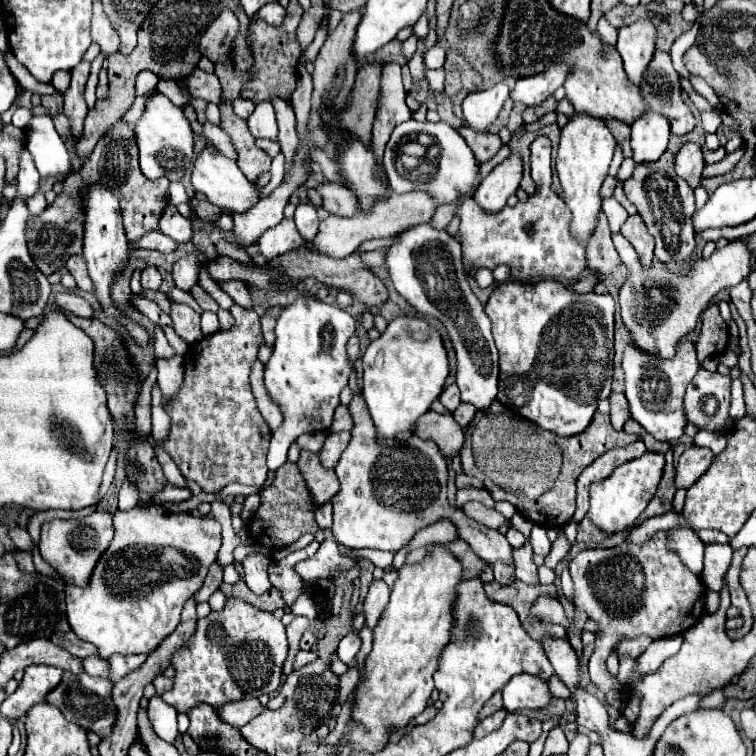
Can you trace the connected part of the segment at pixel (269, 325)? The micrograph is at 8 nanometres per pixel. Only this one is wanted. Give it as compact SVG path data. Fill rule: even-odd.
M272 307L262 317L262 335L264 335L264 343L268 347L274 345L274 325L276 325L276 319L278 319L280 311L282 311L282 307Z

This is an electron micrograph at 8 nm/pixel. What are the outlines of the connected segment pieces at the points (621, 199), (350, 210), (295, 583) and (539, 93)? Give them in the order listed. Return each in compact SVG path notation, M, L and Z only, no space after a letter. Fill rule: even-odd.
M618 183L618 187L616 187L616 191L614 191L614 197L616 197L616 201L628 211L628 215L636 215L638 211L636 211L636 207L626 199L626 195L624 195L624 191L622 191L622 183Z
M324 183L318 185L316 191L322 197L322 209L328 211L330 215L352 217L358 211L358 201L340 183Z
M312 541L308 547L290 553L286 559L270 563L270 567L268 567L270 583L274 589L278 589L282 593L282 599L292 599L292 601L298 599L298 595L302 593L302 579L294 571L294 565L302 559L312 557L316 551L318 551L318 541Z
M550 67L550 71L544 71L542 75L536 75L530 79L518 79L510 93L510 99L514 103L540 105L564 83L568 73L570 73L570 67Z

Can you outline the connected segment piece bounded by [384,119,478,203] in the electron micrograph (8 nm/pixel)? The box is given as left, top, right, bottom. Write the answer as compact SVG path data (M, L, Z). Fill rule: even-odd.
M414 119L406 121L406 123L400 123L392 137L390 137L384 151L384 169L386 169L386 175L388 181L390 181L390 187L394 193L410 193L410 191L430 191L438 203L452 203L456 201L462 193L470 193L476 183L478 183L478 161L474 159L474 153L470 151L470 147L466 145L466 141L458 135L458 131L454 127L450 127L448 123L444 121L438 121L438 123L430 123L430 121L424 121L424 123L418 123ZM418 133L428 133L430 137L434 137L436 141L436 147L438 147L438 161L432 163L432 173L428 173L426 177L420 175L416 181L400 175L396 171L396 157L398 157L398 145L402 143L404 137L408 135L418 135Z

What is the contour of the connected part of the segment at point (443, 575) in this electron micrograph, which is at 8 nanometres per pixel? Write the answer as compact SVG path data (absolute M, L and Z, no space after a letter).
M430 545L432 549L426 549L426 555L418 563L404 563L398 569L398 579L392 587L390 603L378 621L378 627L374 629L374 649L368 655L364 663L366 681L356 691L356 705L352 711L352 719L358 723L350 729L350 745L360 751L376 753L388 743L388 729L400 729L406 727L410 719L414 719L418 713L424 711L430 693L434 689L432 675L438 667L440 653L450 641L452 627L454 627L454 605L458 599L456 587L462 581L462 563L454 557L452 551L448 551L442 545Z

